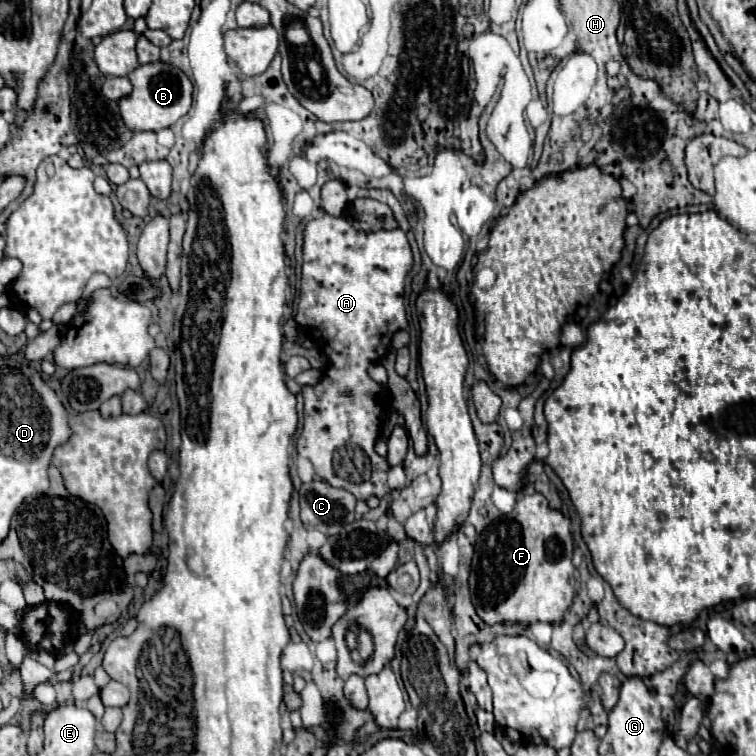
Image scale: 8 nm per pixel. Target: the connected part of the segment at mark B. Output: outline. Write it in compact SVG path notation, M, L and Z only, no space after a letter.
M165 62L137 66L129 74L129 80L133 84L133 92L119 100L119 110L121 110L121 118L125 120L125 126L133 132L141 132L141 130L157 132L161 128L169 128L191 108L193 84L175 66L169 66Z

